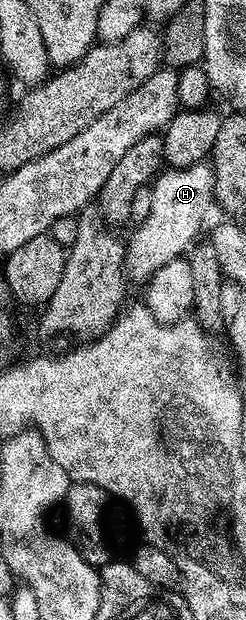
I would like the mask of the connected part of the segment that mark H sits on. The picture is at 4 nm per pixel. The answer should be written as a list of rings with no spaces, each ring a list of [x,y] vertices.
[[[207,161],[181,170],[165,169],[151,183],[150,189],[150,216],[135,227],[132,239],[128,238],[126,242],[127,277],[133,283],[147,283],[154,276],[154,272],[158,272],[158,268],[170,264],[170,260],[185,257],[201,237],[200,229],[203,228],[208,213],[214,210],[216,201],[214,172]]]

